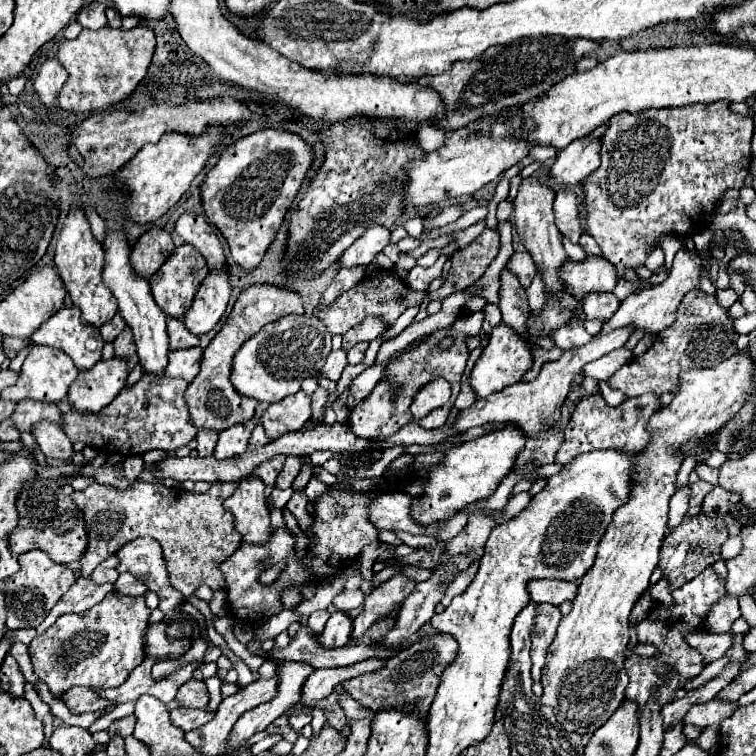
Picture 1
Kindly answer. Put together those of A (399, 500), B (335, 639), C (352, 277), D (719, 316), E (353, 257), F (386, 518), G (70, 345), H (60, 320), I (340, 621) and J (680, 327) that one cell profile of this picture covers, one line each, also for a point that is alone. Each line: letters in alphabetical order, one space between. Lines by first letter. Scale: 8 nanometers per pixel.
A F
B I
C
D J
E
G H

